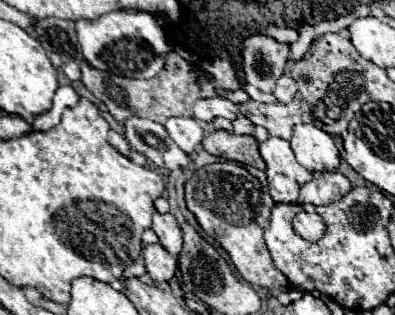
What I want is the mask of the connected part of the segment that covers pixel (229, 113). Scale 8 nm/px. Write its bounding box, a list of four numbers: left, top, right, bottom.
[193,98,241,122]

